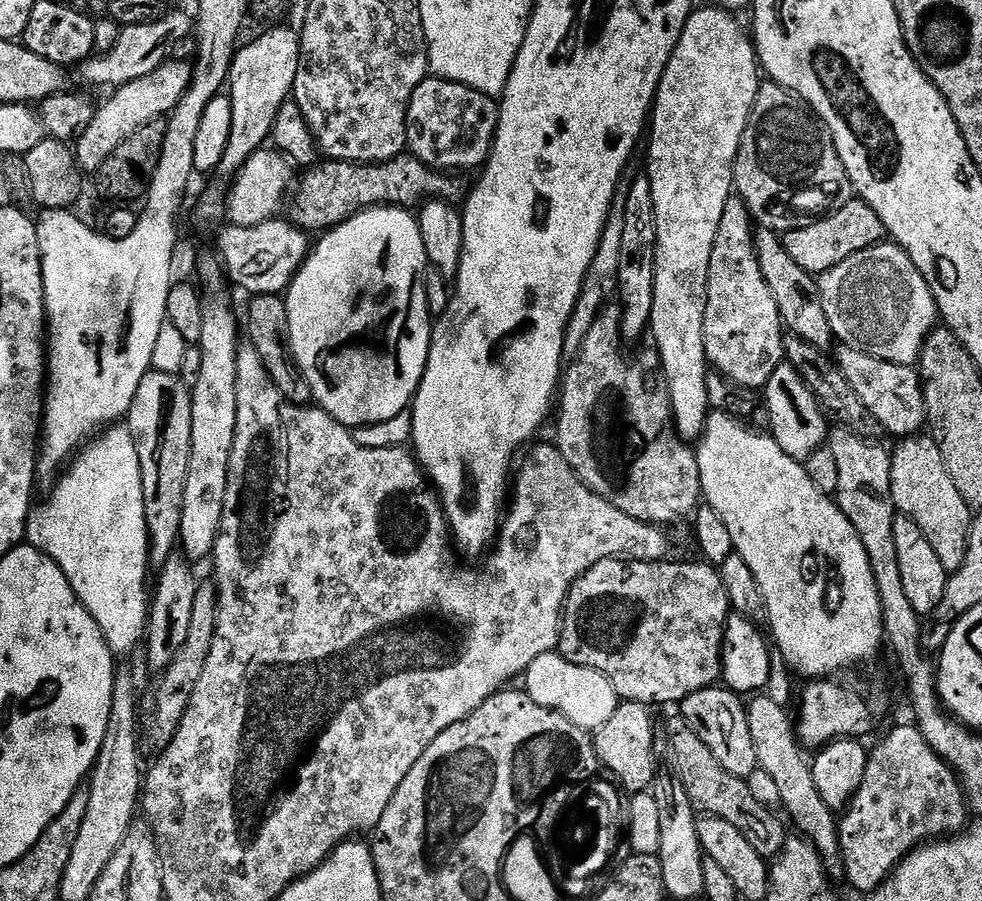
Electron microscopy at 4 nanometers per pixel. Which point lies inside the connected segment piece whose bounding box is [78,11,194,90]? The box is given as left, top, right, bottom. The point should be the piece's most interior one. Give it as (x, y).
(140, 50)

